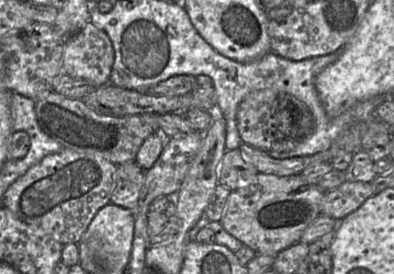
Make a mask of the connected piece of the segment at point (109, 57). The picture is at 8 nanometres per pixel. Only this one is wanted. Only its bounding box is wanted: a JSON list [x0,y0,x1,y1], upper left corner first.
[62,22,114,88]

